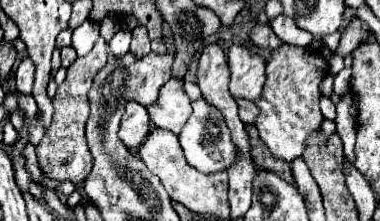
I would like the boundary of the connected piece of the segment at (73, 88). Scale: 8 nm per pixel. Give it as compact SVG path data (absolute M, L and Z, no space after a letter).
M99 38L97 44L93 46L93 50L87 56L77 58L67 68L67 78L57 88L57 94L55 94L55 100L53 100L53 108L55 108L53 122L51 122L49 130L45 132L43 140L37 144L39 166L41 166L43 174L51 180L69 180L73 184L81 184L89 176L91 158L89 158L89 148L87 148L87 140L85 140L85 122L87 122L87 116L89 116L87 92L93 84L93 76L97 74L99 68L105 66L107 58L109 58L107 42L103 38Z

